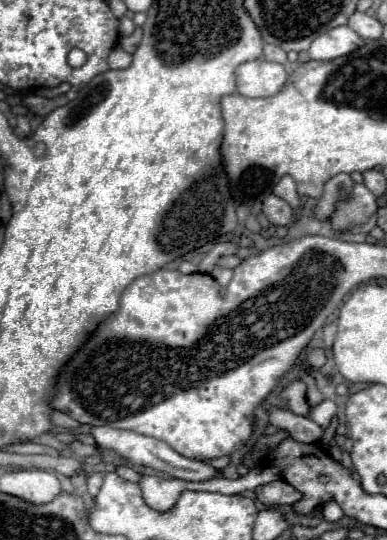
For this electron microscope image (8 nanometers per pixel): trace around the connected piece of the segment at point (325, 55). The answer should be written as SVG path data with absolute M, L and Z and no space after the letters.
M334 27L326 33L322 33L308 49L310 59L314 61L332 61L336 57L348 55L360 47L366 45L366 39L362 39L356 31L350 31L350 27Z

